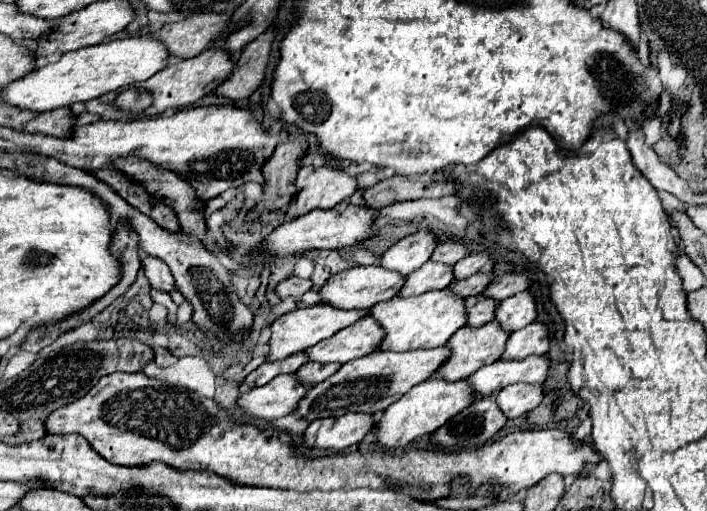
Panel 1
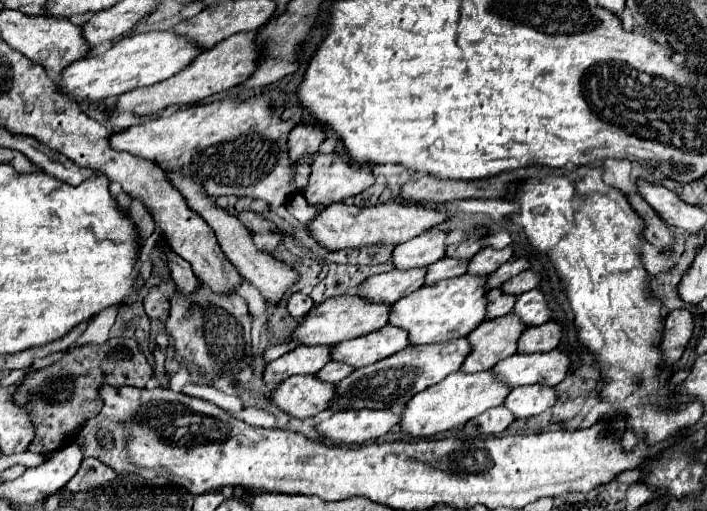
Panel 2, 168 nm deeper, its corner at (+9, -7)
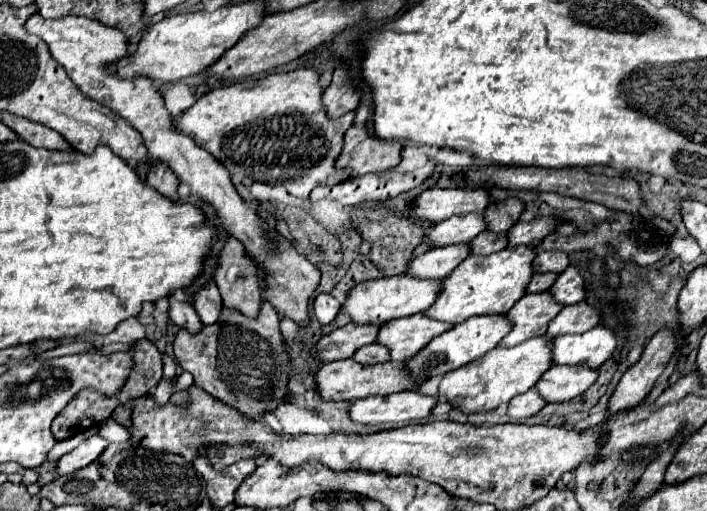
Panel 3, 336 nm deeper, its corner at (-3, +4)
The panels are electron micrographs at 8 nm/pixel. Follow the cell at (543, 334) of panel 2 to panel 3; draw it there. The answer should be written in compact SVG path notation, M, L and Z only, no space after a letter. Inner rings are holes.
M578 302L578 304L562 308L562 312L550 322L548 334L550 336L582 334L582 332L588 332L590 328L598 326L600 322L602 322L602 316L592 304ZM566 330L570 330L570 332L566 332Z

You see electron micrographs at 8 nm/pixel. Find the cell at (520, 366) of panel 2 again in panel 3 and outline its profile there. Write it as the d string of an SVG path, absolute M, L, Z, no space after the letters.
M596 326L584 334L566 334L554 340L554 364L602 366L616 350L616 334L606 326Z

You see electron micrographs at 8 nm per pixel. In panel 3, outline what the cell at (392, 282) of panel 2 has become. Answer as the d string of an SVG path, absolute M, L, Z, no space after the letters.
M452 244L442 248L432 248L410 262L408 274L422 276L422 280L442 280L446 278L462 260L470 254L468 244Z

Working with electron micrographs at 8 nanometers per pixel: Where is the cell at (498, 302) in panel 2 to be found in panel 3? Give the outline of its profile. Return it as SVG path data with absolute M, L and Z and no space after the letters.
M546 272L546 274L534 274L532 280L530 280L530 286L528 286L528 292L544 292L544 290L550 290L552 284L556 282L558 274L554 272Z

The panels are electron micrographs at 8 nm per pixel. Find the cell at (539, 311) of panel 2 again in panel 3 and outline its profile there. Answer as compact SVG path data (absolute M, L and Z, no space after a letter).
M568 266L560 274L560 278L556 280L556 284L550 288L550 292L564 306L566 304L582 302L586 298L586 290L584 290L584 278L582 278L580 270L574 268L574 266Z

